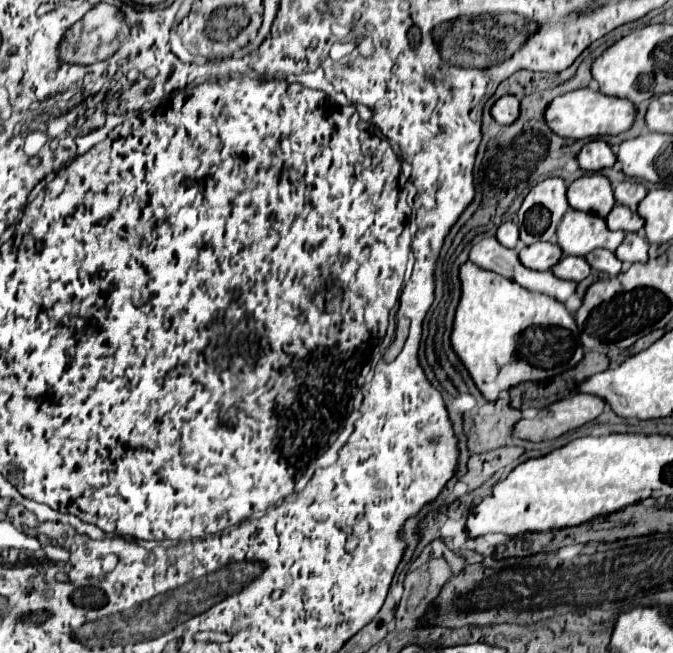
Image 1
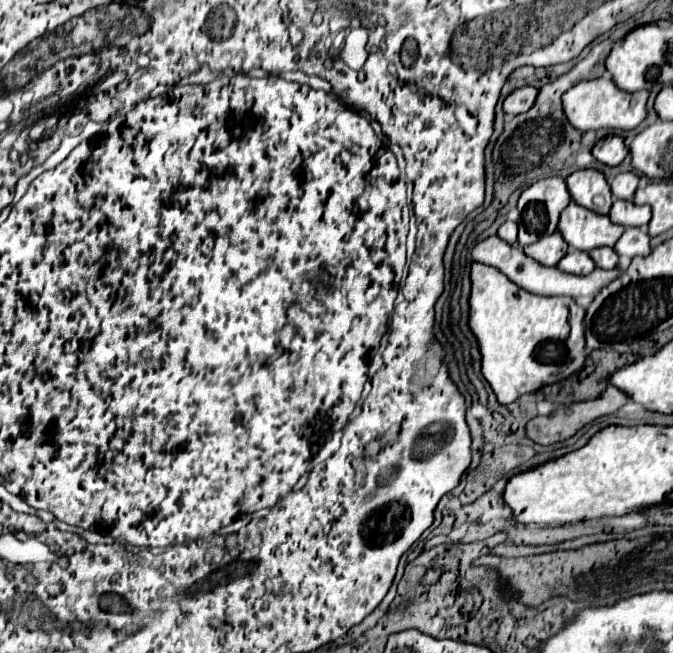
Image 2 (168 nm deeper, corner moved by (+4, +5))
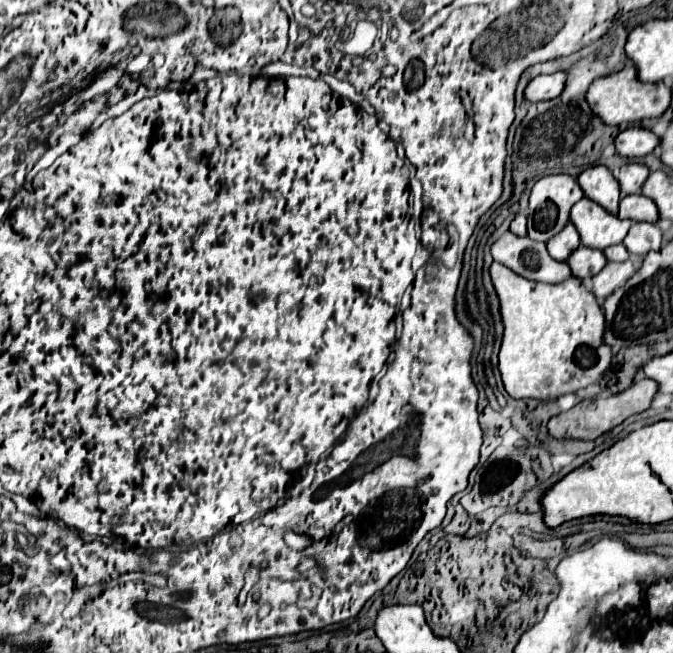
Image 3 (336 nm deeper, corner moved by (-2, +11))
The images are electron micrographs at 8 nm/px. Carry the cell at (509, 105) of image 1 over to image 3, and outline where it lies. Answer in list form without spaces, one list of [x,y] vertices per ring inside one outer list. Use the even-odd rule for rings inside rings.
[[[557,71],[551,75],[539,75],[527,85],[525,97],[527,97],[527,101],[555,99],[555,97],[559,97],[559,93],[563,93],[565,81],[567,81],[567,71]]]

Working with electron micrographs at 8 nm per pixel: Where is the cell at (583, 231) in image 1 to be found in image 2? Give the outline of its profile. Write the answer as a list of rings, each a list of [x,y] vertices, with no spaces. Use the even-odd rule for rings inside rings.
[[[571,203],[561,213],[557,231],[561,231],[569,247],[579,251],[591,251],[603,245],[613,247],[625,227],[611,223],[607,215],[597,215],[577,203]]]

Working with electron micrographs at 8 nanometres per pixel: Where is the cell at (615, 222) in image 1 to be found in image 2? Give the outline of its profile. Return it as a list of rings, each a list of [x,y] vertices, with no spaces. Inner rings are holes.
[[[615,201],[611,211],[609,211],[609,219],[613,223],[625,225],[625,227],[641,227],[647,225],[651,219],[651,209],[645,207],[637,207],[633,201],[625,203],[625,201]]]

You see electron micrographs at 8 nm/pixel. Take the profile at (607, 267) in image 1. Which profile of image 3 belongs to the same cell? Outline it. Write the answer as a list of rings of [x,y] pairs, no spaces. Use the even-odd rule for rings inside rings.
[[[619,243],[619,245],[607,247],[607,249],[605,249],[605,257],[607,257],[609,261],[627,261],[627,259],[629,259],[629,253],[627,253],[627,249]]]

